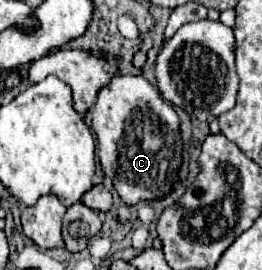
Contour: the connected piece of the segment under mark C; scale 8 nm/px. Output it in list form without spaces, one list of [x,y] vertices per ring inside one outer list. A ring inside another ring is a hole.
[[[114,75],[108,85],[98,91],[98,101],[90,109],[92,127],[98,139],[98,157],[106,177],[112,179],[114,189],[126,205],[138,205],[140,201],[164,199],[172,193],[174,185],[180,181],[182,169],[182,133],[176,109],[162,99],[162,95],[142,77],[142,75]]]

